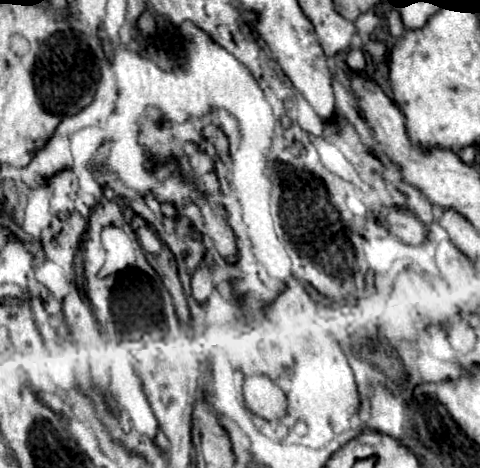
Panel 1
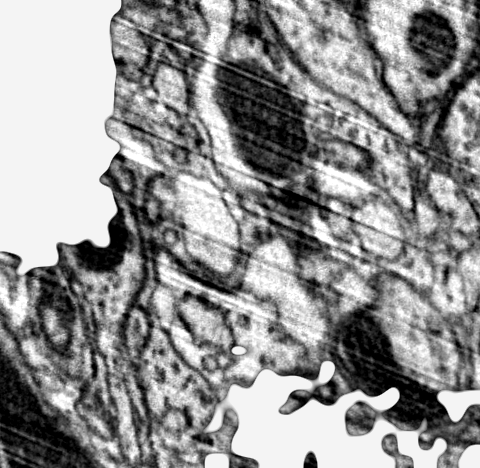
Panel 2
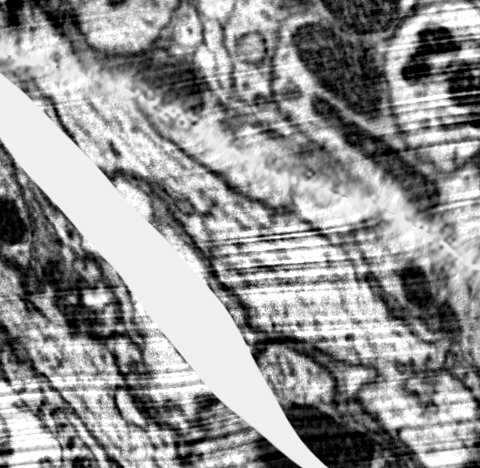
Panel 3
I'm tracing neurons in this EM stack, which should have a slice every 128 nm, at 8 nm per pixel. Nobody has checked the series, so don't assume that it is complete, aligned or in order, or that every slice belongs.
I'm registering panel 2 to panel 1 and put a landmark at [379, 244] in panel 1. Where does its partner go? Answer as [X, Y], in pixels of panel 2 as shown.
[346, 175]

